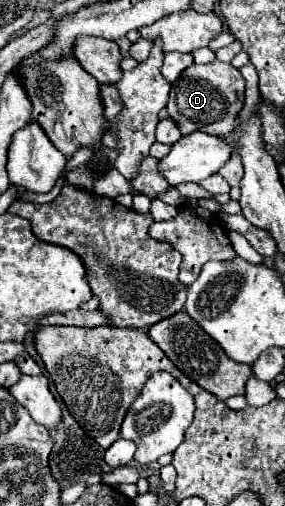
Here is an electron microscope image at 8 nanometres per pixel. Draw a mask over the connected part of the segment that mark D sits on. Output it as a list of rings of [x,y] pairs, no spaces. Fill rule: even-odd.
[[[213,60],[209,64],[191,64],[181,72],[181,76],[171,84],[171,94],[167,102],[169,116],[181,126],[181,132],[207,132],[211,136],[227,136],[237,126],[237,114],[243,108],[245,100],[245,80],[237,68],[227,62]],[[217,88],[233,88],[233,106],[223,98],[223,92]]]

